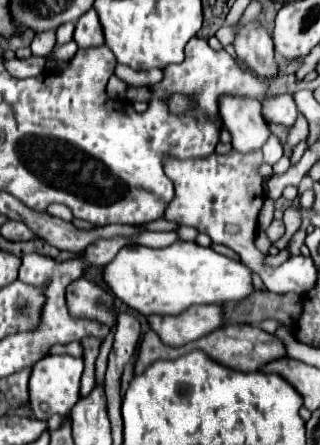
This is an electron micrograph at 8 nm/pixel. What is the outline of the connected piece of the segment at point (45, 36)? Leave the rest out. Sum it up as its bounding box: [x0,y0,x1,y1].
[36,30,56,56]

